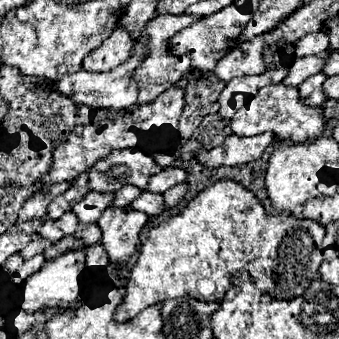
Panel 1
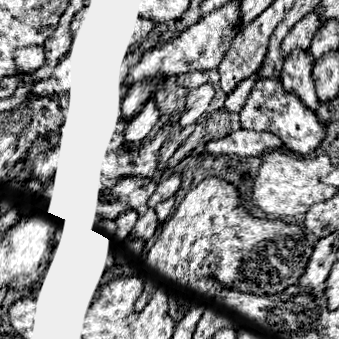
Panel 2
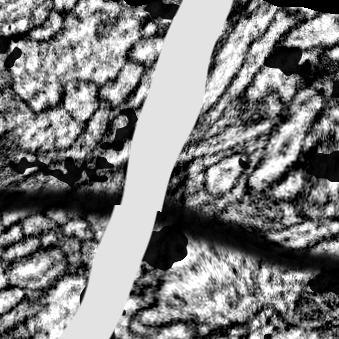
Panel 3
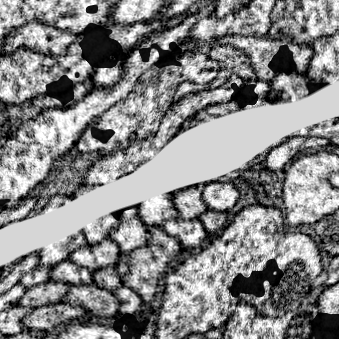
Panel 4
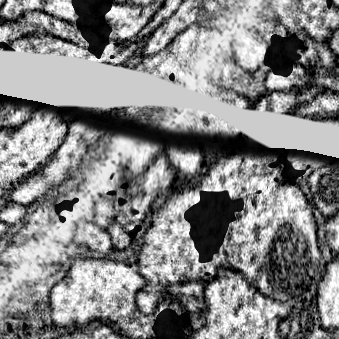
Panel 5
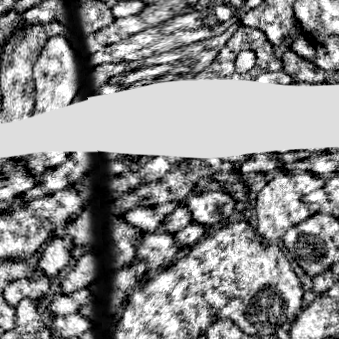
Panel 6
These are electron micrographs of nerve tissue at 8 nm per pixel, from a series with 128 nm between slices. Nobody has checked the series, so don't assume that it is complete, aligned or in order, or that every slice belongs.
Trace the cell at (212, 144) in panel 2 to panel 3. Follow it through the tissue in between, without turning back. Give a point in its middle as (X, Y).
(312, 231)

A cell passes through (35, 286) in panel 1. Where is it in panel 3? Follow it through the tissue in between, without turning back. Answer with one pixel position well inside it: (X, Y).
(38, 272)

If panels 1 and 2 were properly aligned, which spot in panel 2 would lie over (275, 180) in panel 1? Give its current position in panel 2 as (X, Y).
(267, 182)

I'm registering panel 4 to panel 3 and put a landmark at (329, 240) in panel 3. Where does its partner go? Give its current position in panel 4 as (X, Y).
(298, 157)

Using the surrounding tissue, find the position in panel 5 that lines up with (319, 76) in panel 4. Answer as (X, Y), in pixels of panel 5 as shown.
(337, 50)

